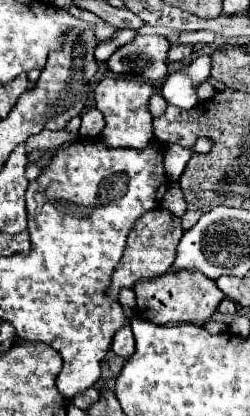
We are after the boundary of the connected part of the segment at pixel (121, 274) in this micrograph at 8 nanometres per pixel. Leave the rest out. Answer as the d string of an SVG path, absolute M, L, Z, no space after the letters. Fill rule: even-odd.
M155 208L153 212L145 212L131 228L131 234L127 236L127 246L123 252L121 262L117 264L113 272L113 282L111 282L111 294L117 298L119 288L127 286L133 288L133 284L141 278L153 278L161 276L171 270L173 260L177 256L177 244L181 240L183 226L177 216L167 212L165 208Z

